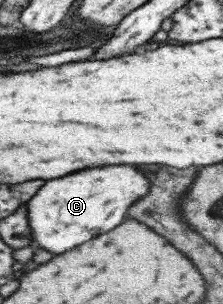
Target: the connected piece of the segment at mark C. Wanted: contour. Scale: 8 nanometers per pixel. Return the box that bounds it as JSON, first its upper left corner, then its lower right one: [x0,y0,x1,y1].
[26,166,149,254]

